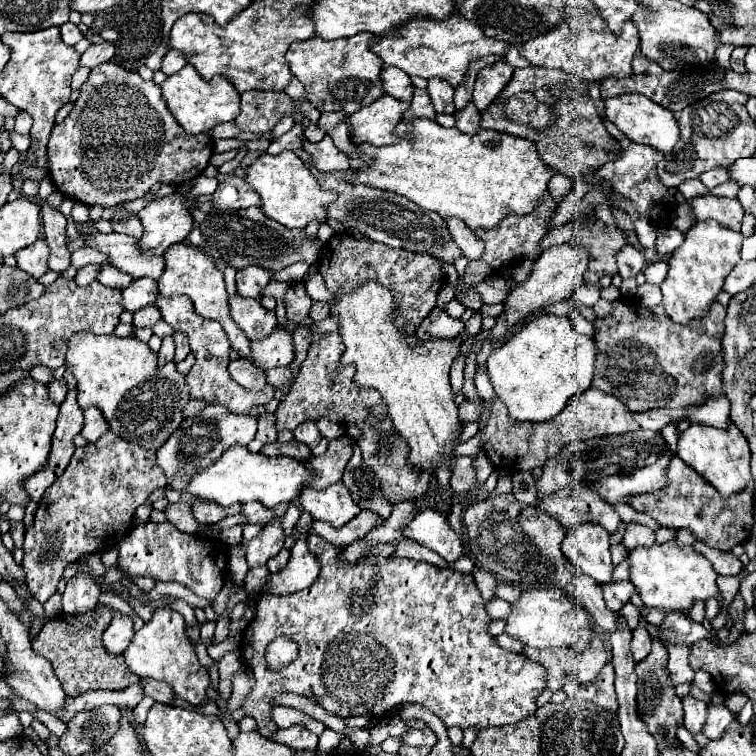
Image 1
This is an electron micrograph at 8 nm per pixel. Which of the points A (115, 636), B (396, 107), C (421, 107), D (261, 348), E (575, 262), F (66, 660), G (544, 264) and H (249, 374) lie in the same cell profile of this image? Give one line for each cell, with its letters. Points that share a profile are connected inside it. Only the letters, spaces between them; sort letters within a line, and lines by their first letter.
A
B
C
D
E G
F
H

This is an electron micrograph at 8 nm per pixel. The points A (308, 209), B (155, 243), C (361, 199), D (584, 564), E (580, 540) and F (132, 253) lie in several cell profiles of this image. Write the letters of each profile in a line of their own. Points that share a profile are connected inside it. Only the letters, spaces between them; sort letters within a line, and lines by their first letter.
A
B
C
D E
F

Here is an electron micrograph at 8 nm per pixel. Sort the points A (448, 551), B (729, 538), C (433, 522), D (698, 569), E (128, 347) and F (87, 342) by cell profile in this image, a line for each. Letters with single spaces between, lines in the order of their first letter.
A C
B
D
E F

